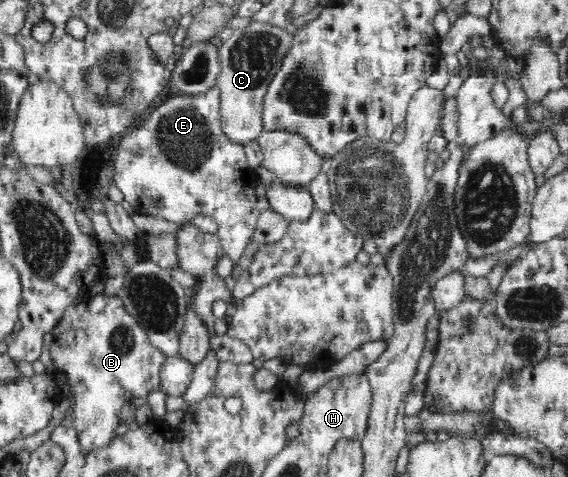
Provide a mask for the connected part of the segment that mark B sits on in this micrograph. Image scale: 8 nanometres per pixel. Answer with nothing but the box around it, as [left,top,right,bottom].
[50,294,167,455]

